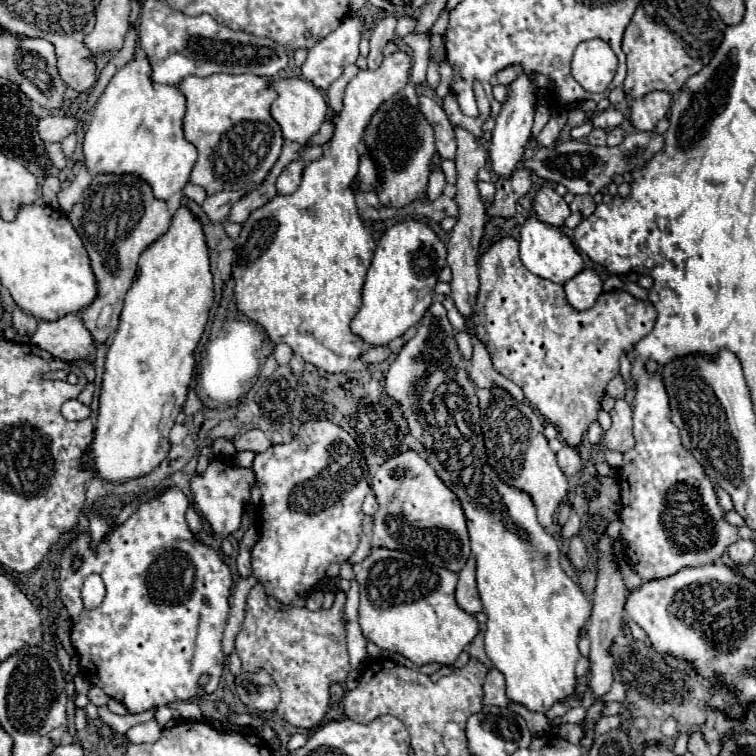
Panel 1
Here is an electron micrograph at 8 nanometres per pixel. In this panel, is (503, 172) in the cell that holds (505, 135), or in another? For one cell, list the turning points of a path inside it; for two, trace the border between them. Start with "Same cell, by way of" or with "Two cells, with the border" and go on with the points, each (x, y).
Same cell, by way of (505, 153)

